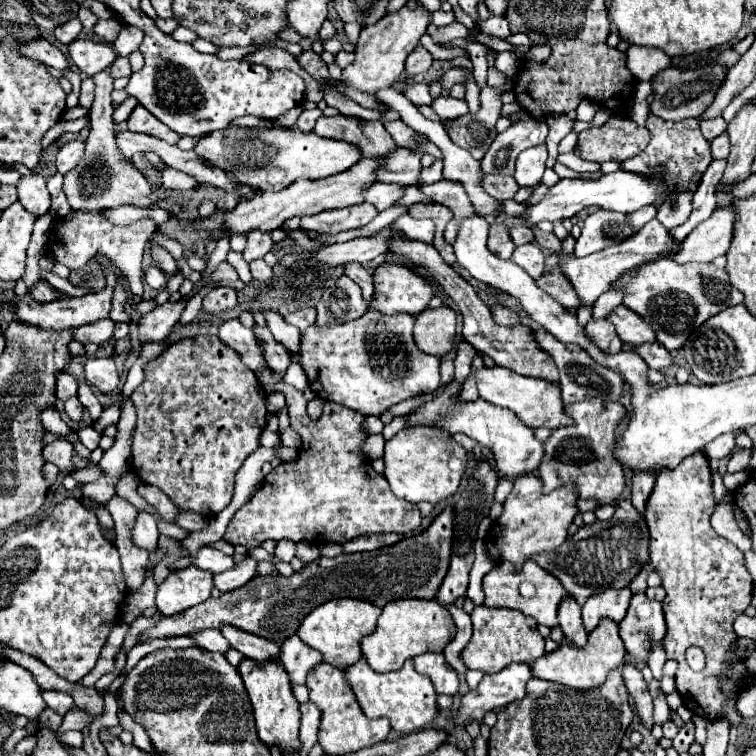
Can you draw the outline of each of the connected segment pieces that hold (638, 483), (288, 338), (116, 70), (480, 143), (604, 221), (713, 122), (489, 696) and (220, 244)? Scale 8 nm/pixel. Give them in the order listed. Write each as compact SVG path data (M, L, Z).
M636 473L632 477L632 505L638 509L640 515L644 515L648 495L654 489L654 477L654 473Z
M264 311L263 314L272 335L290 351L292 363L298 363L298 359L300 359L300 331L298 331L298 327L286 323L284 317L278 313Z
M118 57L114 63L112 63L112 67L110 67L110 75L112 75L112 79L118 79L118 77L130 77L130 63L128 63L128 59L126 57Z
M482 97L480 111L466 113L448 123L450 139L480 161L496 137L494 125L498 121L502 105L504 103L496 97Z
M602 211L588 215L582 227L582 235L576 241L576 255L584 257L596 251L602 251L604 247L610 247L614 243L620 243L634 235L634 229L628 225L626 215L616 215L614 211Z
M716 117L716 119L702 119L700 121L700 131L702 135L712 141L714 137L718 137L720 133L726 131L726 121L722 117Z
M512 663L500 675L484 675L480 685L462 697L460 709L452 715L452 723L456 727L466 727L470 721L482 723L488 711L524 699L530 677L532 671L526 663Z
M223 236L216 242L216 247L211 256L208 258L207 268L206 271L202 273L202 277L210 275L210 273L215 270L219 263L225 261L229 251L230 238L227 236Z

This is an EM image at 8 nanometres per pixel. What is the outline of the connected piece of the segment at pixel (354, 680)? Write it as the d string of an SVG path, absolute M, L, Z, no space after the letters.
M360 659L358 663L350 665L346 669L346 681L350 683L358 705L362 707L366 717L388 717L394 731L410 733L424 725L428 725L438 715L436 705L436 691L432 687L432 681L420 673L414 671L414 663L408 661L400 671L392 673L376 673L366 659Z

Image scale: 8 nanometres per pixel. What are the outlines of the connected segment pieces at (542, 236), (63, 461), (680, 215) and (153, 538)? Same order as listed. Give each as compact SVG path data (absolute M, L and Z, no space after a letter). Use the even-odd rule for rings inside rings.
M536 225L530 226L530 228L534 232L534 239L536 239L536 243L538 243L540 247L544 247L544 249L552 249L554 253L560 251L562 243L560 243L560 239L558 239L554 233L544 233L544 231L540 231Z
M56 439L54 443L50 443L44 451L44 457L46 461L54 463L60 467L60 471L68 473L72 471L72 451L74 451L74 445L66 439Z
M680 193L676 201L666 201L660 209L656 219L666 227L674 229L682 225L690 216L692 211L692 193Z
M140 511L136 519L136 525L130 533L132 537L132 543L148 553L152 553L154 549L158 549L158 527L156 527L156 521L150 513Z

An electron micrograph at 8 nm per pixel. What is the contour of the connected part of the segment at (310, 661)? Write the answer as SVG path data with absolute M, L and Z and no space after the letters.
M298 637L288 639L288 643L282 643L282 655L280 655L280 663L286 669L286 673L290 675L290 681L294 685L304 685L308 673L320 665L324 659L320 655L320 651L308 647L306 643L302 643Z

